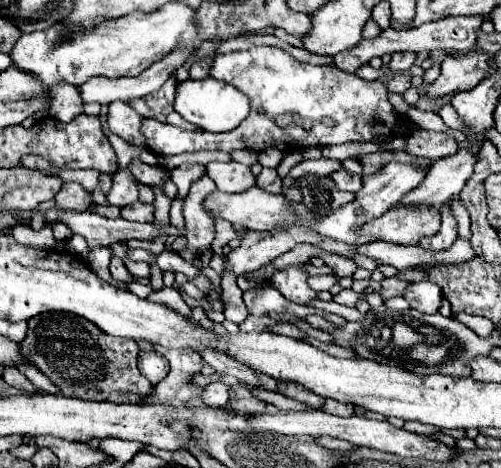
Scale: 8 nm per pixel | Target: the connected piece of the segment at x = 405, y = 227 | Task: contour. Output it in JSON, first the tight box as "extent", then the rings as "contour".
{"extent":[359,207,441,245],"contour":[[[397,207],[365,223],[359,235],[369,235],[373,239],[397,245],[417,245],[421,237],[431,237],[441,227],[441,215],[437,209],[425,211],[419,207],[417,211],[409,207]]]}

